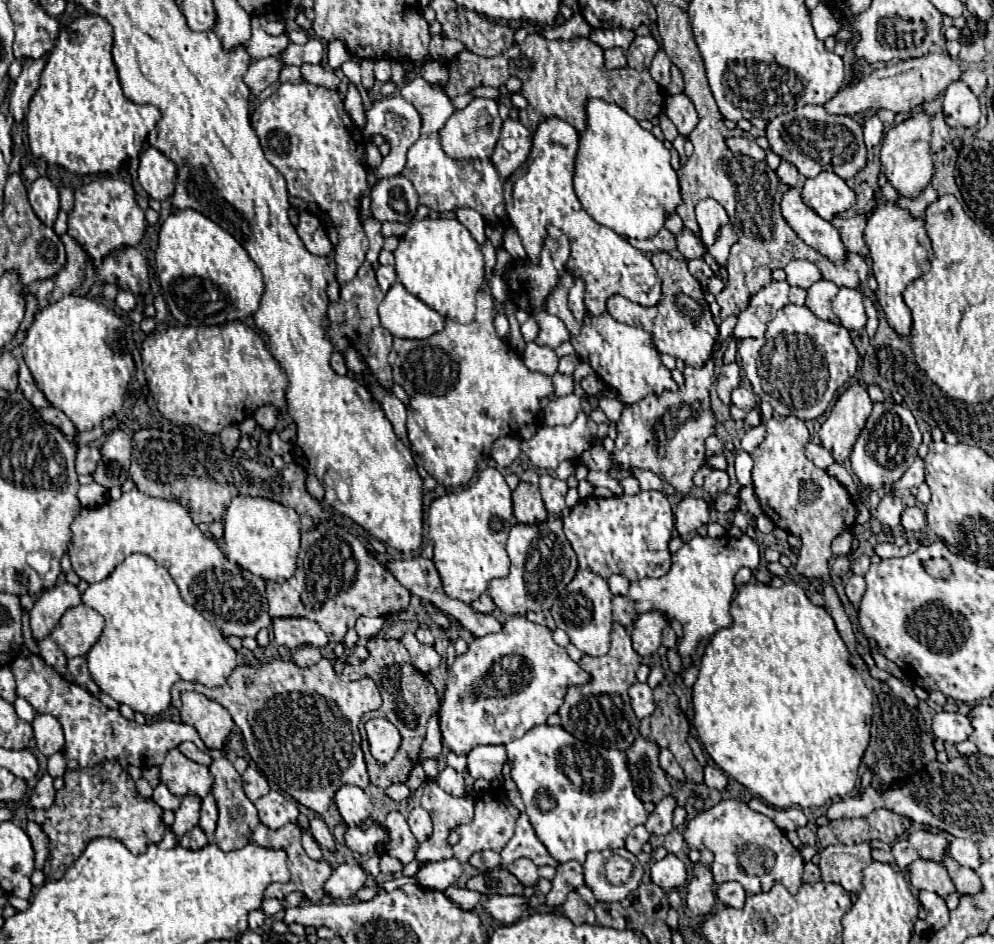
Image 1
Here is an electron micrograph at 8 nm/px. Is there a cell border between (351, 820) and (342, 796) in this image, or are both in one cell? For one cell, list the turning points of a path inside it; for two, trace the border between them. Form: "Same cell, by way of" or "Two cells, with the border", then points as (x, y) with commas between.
Same cell, by way of (345, 808)

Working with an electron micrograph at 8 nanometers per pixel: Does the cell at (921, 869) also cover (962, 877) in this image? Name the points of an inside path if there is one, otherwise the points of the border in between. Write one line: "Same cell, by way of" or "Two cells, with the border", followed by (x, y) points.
Two cells, with the border (942, 863), (948, 871), (957, 891)

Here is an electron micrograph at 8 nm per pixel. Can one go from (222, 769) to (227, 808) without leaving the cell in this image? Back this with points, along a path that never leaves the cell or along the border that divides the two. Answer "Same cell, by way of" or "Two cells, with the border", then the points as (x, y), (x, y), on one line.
Same cell, by way of (221, 783)

